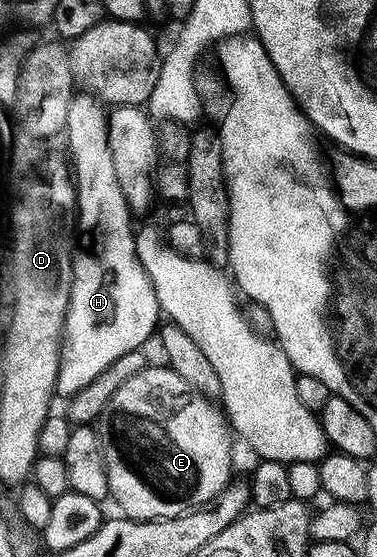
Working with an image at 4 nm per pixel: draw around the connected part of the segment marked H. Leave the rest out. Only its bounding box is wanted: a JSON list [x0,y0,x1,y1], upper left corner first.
[58,92,160,396]

